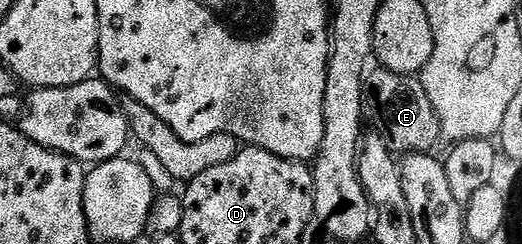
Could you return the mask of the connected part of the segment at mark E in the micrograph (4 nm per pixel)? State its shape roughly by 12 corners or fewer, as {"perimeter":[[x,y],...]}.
{"perimeter":[[417,76],[364,77],[368,123],[394,154],[432,153],[441,123]]}

